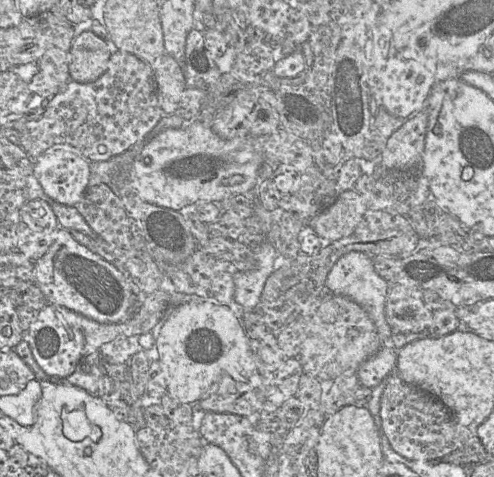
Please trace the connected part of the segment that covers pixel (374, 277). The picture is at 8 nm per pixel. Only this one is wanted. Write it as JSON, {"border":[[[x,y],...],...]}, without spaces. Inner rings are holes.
{"border":[[[351,251],[340,257],[327,276],[326,288],[334,294],[352,299],[363,307],[375,325],[381,346],[393,346],[395,349],[401,349],[412,341],[429,337],[426,331],[422,333],[397,333],[391,330],[385,315],[385,302],[390,283],[377,274],[372,257],[359,251]]]}

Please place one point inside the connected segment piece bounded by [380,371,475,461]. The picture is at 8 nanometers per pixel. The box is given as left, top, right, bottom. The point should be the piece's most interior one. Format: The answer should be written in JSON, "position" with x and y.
{"position":[418,426]}

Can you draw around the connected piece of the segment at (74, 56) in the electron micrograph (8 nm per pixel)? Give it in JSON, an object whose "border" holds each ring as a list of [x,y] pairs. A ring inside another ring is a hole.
{"border":[[[91,30],[74,37],[70,50],[69,74],[72,81],[94,82],[107,70],[111,53],[106,41]]]}

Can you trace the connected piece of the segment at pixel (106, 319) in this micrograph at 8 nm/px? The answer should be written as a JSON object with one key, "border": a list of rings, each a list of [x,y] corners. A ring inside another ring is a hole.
{"border":[[[59,228],[47,252],[34,261],[34,282],[48,303],[67,308],[100,323],[119,323],[131,316],[131,290],[127,278],[116,266],[79,244],[64,228]]]}

